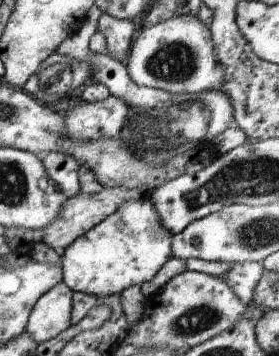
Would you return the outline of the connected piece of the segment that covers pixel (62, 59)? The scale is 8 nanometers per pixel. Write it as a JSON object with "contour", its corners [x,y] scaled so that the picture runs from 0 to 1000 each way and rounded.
{"contour":[[[201,143],[143,183],[136,205],[122,205],[75,250],[165,289],[215,284],[222,272],[265,261],[272,244],[294,253],[315,236],[333,205],[315,174],[280,171]]]}

